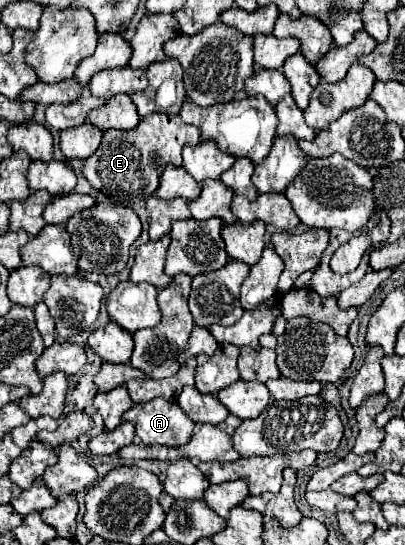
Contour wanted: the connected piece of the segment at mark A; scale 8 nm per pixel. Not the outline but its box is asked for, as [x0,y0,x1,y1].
[122,399,196,447]

